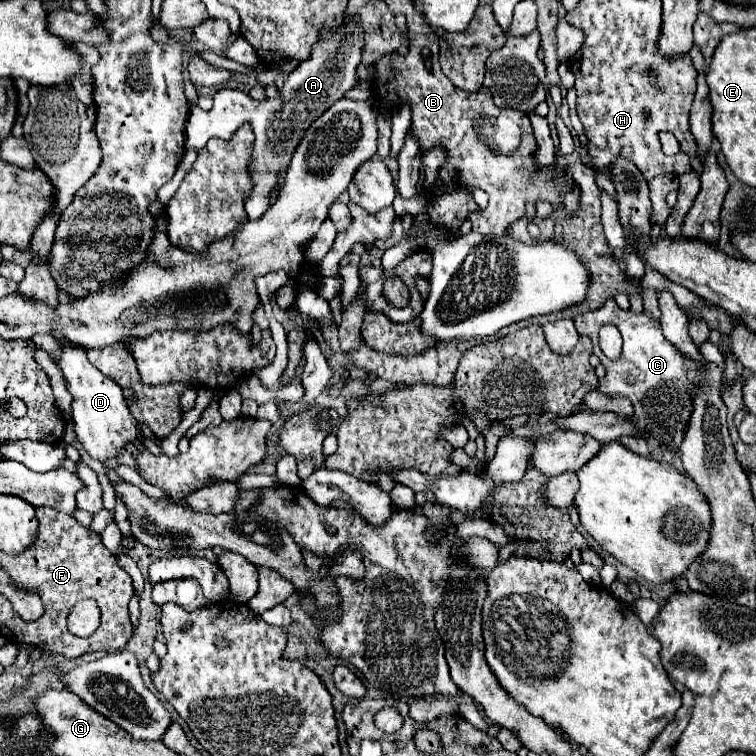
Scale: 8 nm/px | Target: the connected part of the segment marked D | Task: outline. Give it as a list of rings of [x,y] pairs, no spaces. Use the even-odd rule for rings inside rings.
[[[63,346],[59,366],[73,396],[73,422],[75,422],[77,440],[93,460],[99,462],[113,460],[125,450],[125,446],[139,442],[139,424],[131,416],[123,400],[121,386],[109,380],[107,376],[103,376],[97,368],[93,368],[93,364],[89,364],[85,356],[85,348]]]

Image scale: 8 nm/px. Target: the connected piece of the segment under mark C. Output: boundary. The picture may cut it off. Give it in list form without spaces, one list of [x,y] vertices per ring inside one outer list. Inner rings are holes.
[[[605,300],[601,308],[575,316],[575,328],[579,334],[585,334],[593,340],[595,354],[605,366],[605,376],[599,380],[599,392],[607,396],[629,398],[635,408],[633,422],[637,426],[637,436],[663,450],[677,452],[691,420],[693,388],[699,384],[697,380],[705,368],[697,364],[697,360],[683,356],[683,352],[665,340],[659,320],[653,320],[643,312],[635,314],[631,310],[621,310],[613,300]],[[605,324],[615,324],[623,336],[623,352],[617,360],[609,360],[597,344],[597,332]]]

